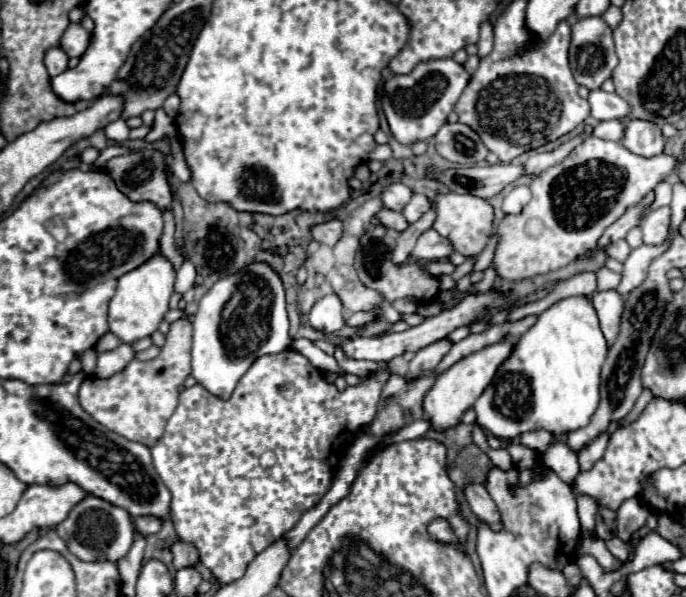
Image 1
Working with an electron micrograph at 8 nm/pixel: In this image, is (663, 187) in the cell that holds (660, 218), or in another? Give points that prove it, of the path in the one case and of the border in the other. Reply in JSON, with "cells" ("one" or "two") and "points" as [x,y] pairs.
{"cells":"two","points":[[646,216],[649,215],[650,212],[655,211],[655,209],[658,209],[659,207],[670,206]]}

